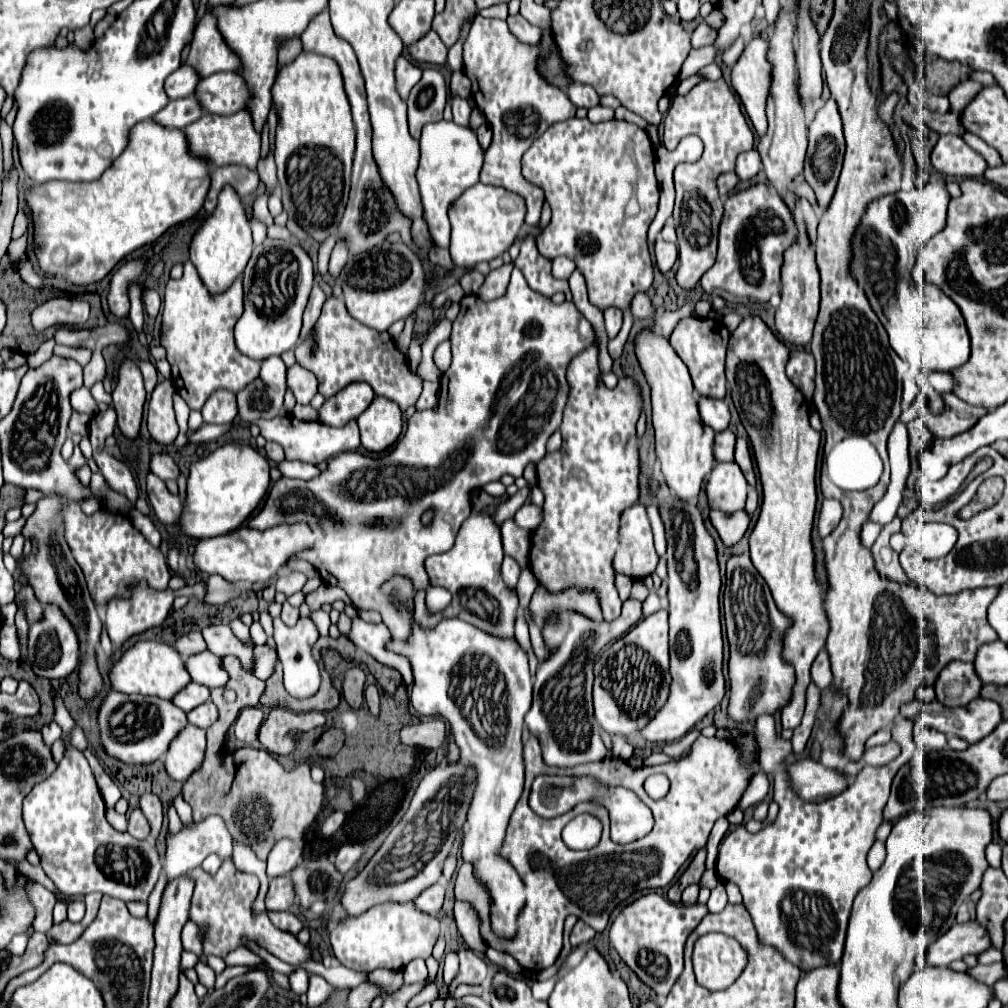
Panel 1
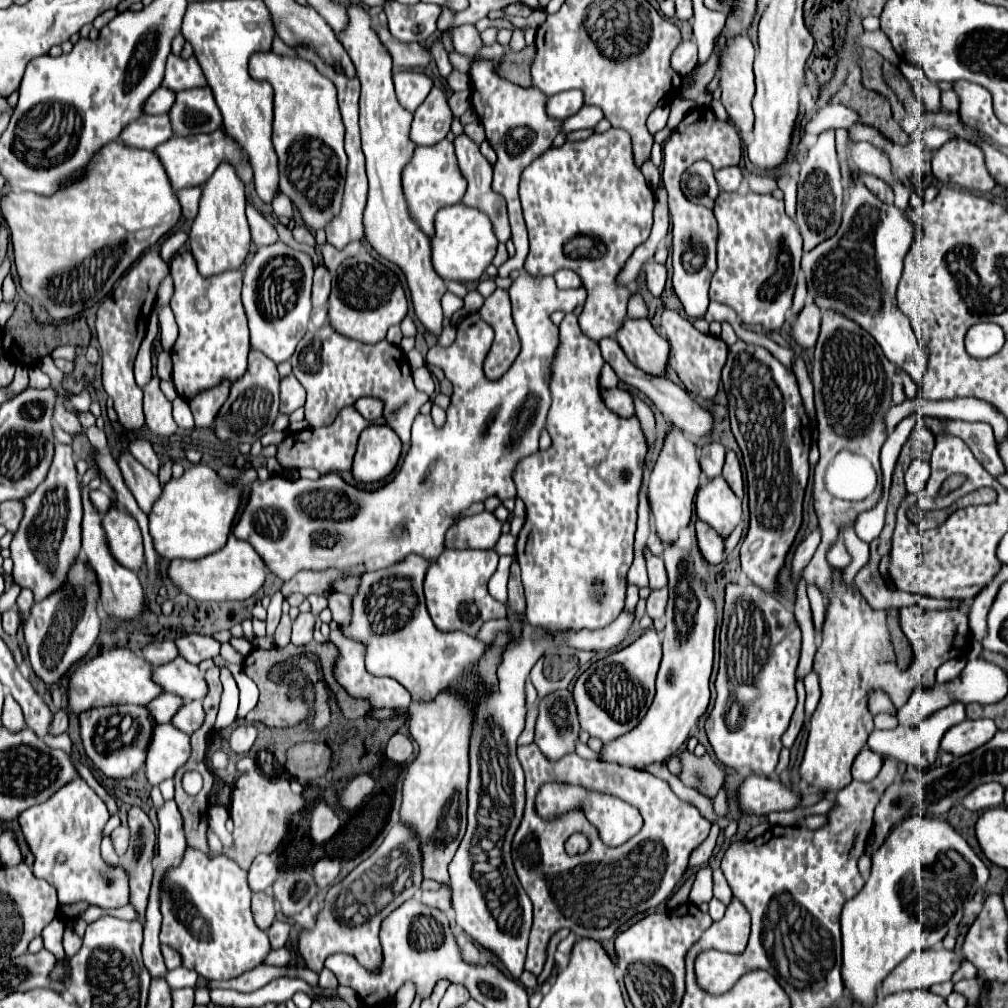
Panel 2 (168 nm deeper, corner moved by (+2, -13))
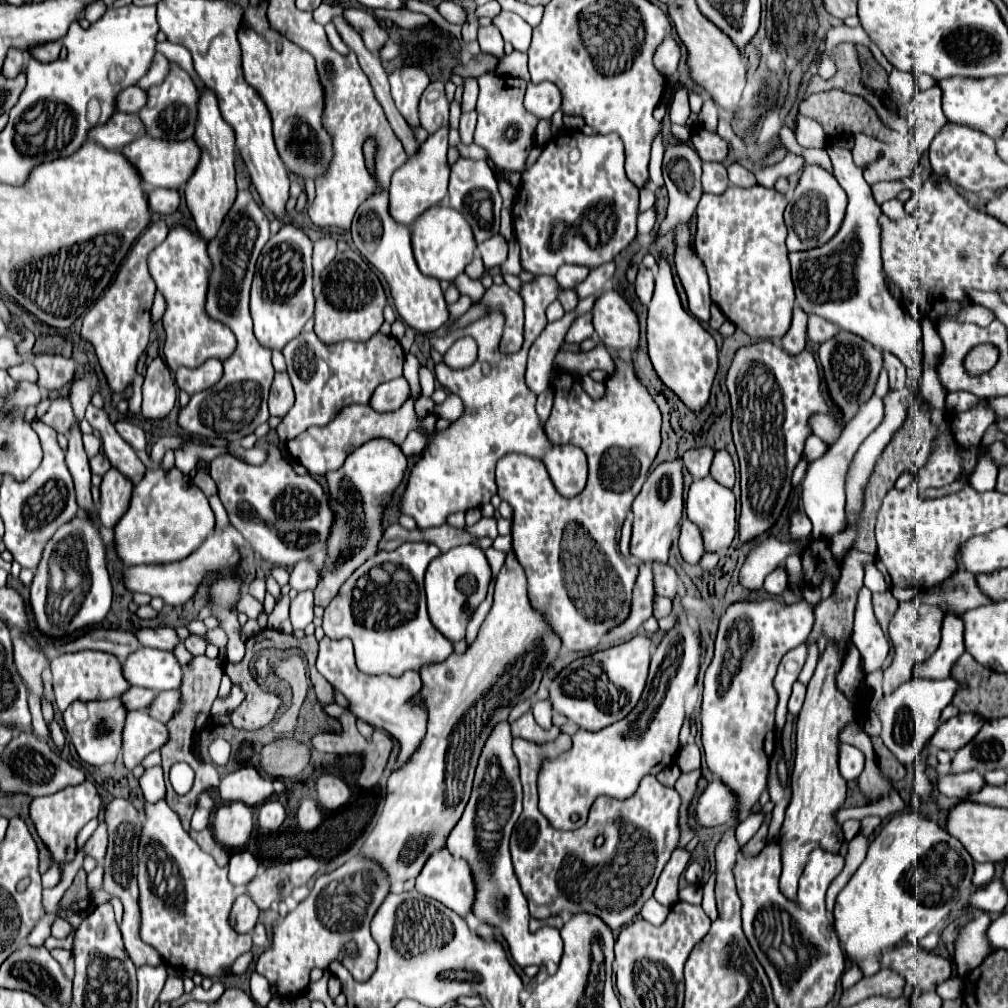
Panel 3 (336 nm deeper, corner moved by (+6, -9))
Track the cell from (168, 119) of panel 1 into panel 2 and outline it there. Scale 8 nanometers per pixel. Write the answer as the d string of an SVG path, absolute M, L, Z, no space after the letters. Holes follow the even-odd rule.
M145 115L141 121L133 121L133 125L125 127L121 133L121 141L129 147L139 149L155 149L163 141L169 141L175 135L169 115Z

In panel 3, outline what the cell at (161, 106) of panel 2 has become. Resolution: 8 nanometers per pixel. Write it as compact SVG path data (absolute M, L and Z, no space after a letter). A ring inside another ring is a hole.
M137 87L123 89L115 99L115 111L123 111L123 113L137 113L141 105L145 105L145 91Z

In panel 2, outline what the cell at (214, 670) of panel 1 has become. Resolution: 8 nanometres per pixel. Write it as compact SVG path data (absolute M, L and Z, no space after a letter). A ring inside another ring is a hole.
M177 657L169 665L155 667L155 681L165 691L175 693L185 701L203 699L209 691L203 671L197 665L185 661L183 657Z

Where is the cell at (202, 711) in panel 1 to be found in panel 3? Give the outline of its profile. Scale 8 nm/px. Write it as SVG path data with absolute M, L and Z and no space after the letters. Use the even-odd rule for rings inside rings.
M161 691L155 695L151 705L147 707L147 713L157 721L167 723L173 717L173 713L177 711L179 701L181 701L181 695L177 691Z

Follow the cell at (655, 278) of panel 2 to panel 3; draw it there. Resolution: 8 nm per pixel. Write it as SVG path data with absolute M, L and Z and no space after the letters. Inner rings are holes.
M639 267L637 279L635 279L635 293L641 301L641 305L647 305L653 297L653 271L647 267Z

